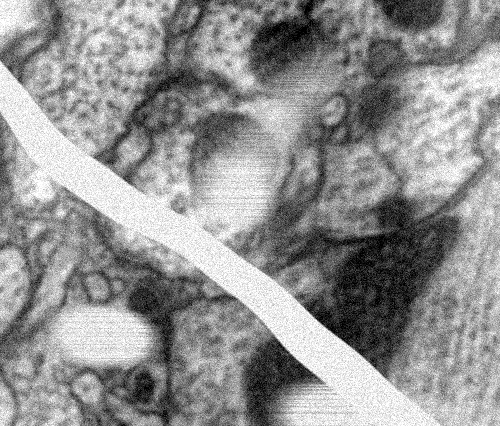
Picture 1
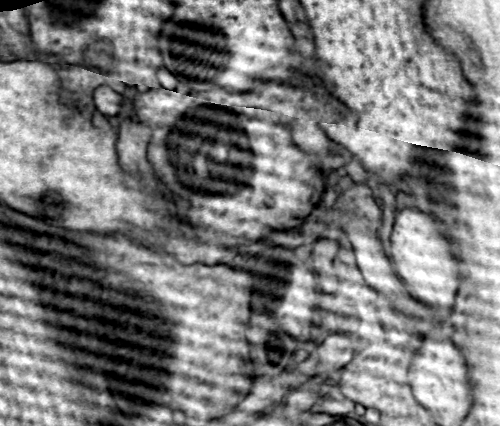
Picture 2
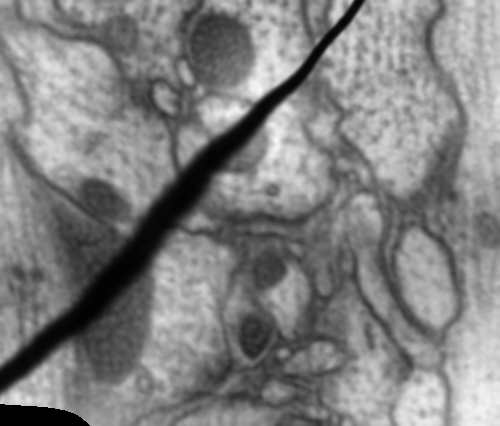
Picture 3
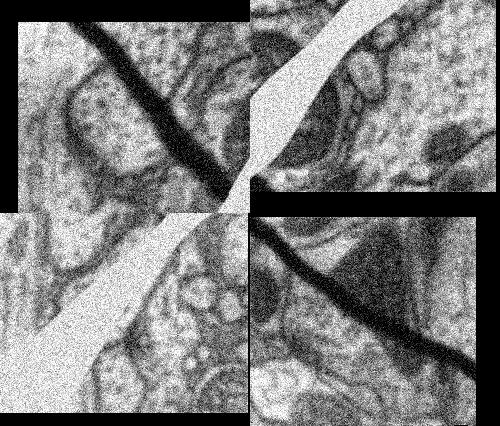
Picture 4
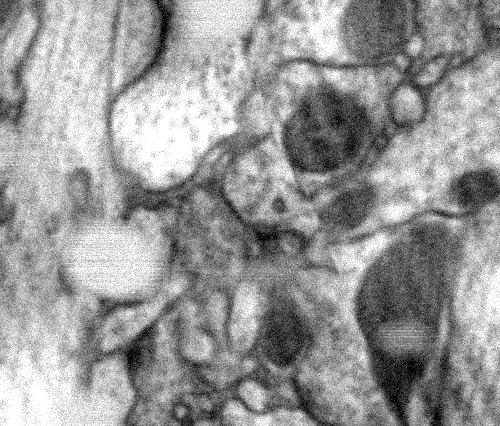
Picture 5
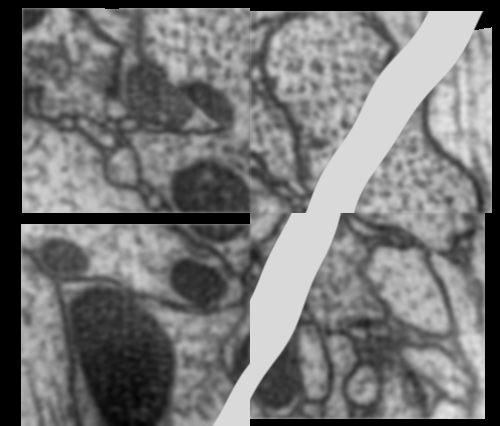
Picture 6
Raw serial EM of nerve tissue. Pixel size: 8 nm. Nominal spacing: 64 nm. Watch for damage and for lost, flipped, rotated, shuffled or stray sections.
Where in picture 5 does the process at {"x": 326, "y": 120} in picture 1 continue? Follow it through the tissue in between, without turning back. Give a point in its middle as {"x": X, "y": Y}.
{"x": 434, "y": 71}

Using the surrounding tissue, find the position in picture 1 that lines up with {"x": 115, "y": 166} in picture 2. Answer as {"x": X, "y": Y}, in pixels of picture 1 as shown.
{"x": 324, "y": 179}

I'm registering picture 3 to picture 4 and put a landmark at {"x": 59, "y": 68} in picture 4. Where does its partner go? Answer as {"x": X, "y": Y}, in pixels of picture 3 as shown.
{"x": 485, "y": 93}

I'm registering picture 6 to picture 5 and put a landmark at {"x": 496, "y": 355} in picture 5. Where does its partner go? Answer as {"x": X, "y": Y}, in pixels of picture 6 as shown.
{"x": 27, "y": 416}

